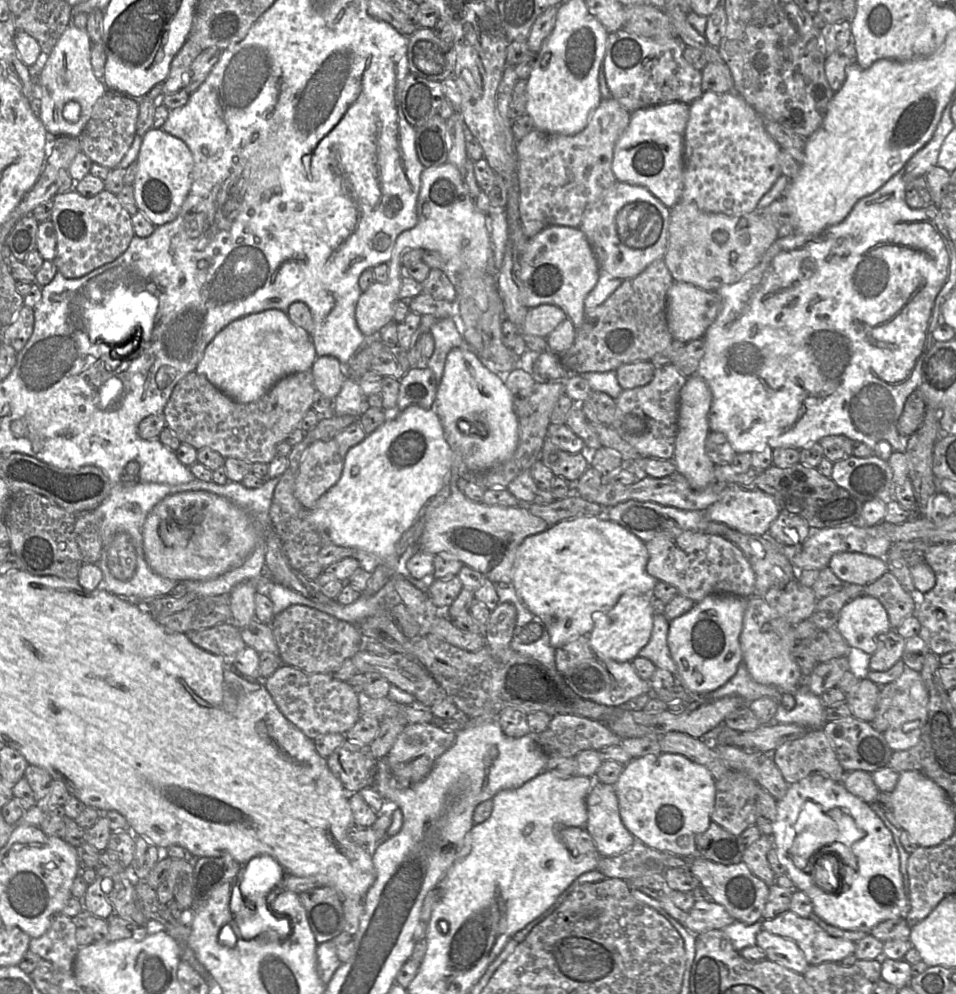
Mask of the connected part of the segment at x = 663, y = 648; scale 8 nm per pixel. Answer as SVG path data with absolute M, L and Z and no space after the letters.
M664 614L653 617L653 628L648 643L639 651L638 657L650 660L656 668L668 670L681 685L677 666L673 661L667 644L669 622Z

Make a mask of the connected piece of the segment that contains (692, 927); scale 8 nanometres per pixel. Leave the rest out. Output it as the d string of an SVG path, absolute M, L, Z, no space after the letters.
M713 900L695 901L683 926L696 936L712 929L723 929L735 921L723 906Z

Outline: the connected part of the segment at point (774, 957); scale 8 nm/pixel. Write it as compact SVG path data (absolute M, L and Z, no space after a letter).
M761 930L756 945L764 951L765 958L796 973L803 973L810 966L802 950L791 939Z

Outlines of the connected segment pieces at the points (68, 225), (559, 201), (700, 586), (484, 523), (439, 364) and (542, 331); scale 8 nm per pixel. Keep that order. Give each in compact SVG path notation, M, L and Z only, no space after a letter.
M72 189L53 197L50 220L57 235L56 255L52 260L66 278L80 278L113 262L129 247L134 238L131 215L116 195L103 190L93 197L83 197Z
M602 99L587 126L575 135L552 134L534 128L517 141L519 212L528 238L552 225L579 227L587 205L616 181L612 170L614 148L630 117L631 112L616 99Z
M684 531L676 536L659 536L645 543L648 551L646 571L660 582L666 582L695 603L711 594L729 594L750 598L755 593L755 573L745 555L726 538L703 532Z
M449 472L449 482L445 484L444 487L434 497L432 497L425 506L425 525L424 525L423 533L421 537L419 538L418 546L419 546L419 550L430 553L432 555L438 555L439 553L451 554L455 556L458 560L460 560L465 566L468 566L482 573L484 578L489 579L494 584L497 584L499 582L512 584L513 567L514 567L514 561L516 558L516 552L517 552L518 547L527 537L541 533L549 527L550 526L542 518L534 516L524 507L490 506L482 502L471 501L458 489L458 487L456 486L456 483L453 483L453 480L450 480L450 472Z
M451 317L438 319L431 327L434 338L434 352L429 359L425 359L428 367L435 375L437 384L440 382L448 353L456 347L468 347L462 334L458 331Z
M541 304L529 309L524 322L524 331L547 338L549 333L566 318L567 314L560 307L551 304Z

